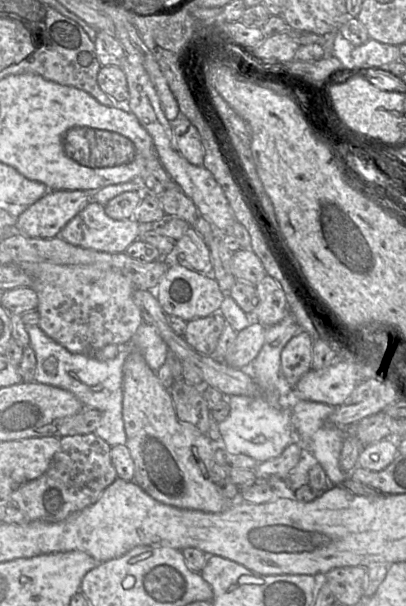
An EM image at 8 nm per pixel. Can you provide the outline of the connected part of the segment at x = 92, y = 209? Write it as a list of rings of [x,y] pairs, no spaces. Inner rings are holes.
[[[95,201],[89,204],[71,219],[59,235],[68,243],[87,249],[108,253],[122,253],[129,245],[138,240],[139,222],[134,219],[114,220],[105,212],[105,205]]]

